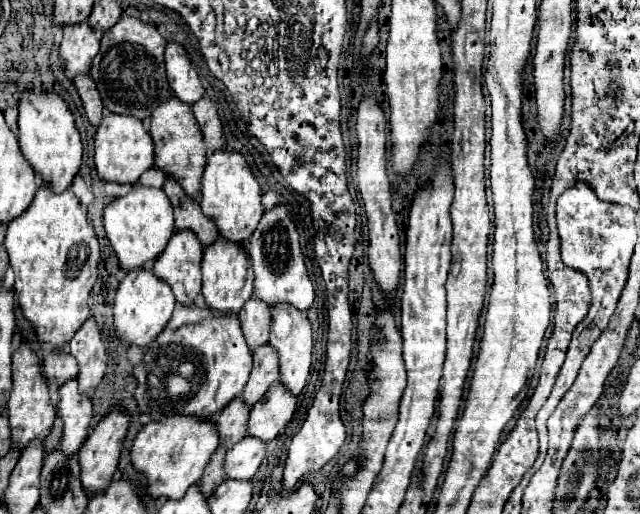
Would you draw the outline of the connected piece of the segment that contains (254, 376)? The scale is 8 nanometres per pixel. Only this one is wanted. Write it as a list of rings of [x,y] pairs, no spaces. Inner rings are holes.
[[[268,342],[260,344],[258,348],[254,348],[254,368],[242,392],[246,404],[254,406],[264,396],[266,388],[270,388],[270,384],[274,384],[278,378],[280,378],[280,368],[278,368],[276,348],[270,346]]]

